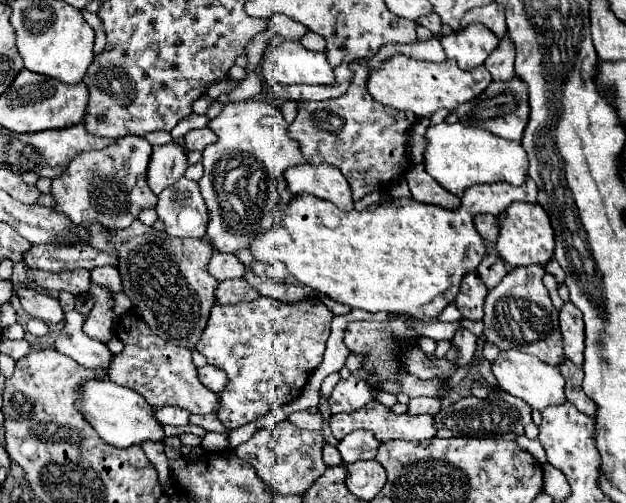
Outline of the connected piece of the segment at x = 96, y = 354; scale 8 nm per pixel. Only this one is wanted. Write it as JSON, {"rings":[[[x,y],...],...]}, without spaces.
{"rings":[[[77,310],[67,312],[65,326],[55,340],[55,350],[73,358],[81,366],[109,368],[113,354],[109,352],[109,348],[103,342],[93,340],[87,334],[83,334],[83,330],[81,330],[83,322],[85,322],[85,316],[81,312],[77,312]]]}

